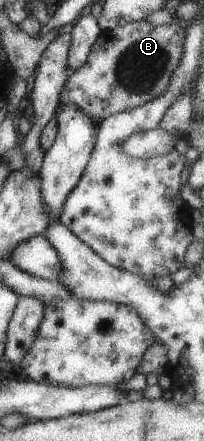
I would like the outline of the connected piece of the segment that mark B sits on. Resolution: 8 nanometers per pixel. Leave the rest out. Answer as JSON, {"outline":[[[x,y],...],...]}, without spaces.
{"outline":[[[139,20],[103,30],[91,45],[87,61],[65,80],[58,103],[77,106],[86,116],[98,122],[151,101],[166,90],[173,70],[179,65],[184,37],[184,27],[178,21],[172,21],[169,25],[153,26],[145,20]]]}

